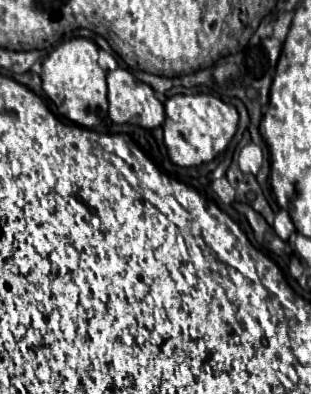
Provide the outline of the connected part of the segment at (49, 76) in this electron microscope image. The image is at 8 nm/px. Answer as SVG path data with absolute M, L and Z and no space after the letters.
M74 37L60 43L42 61L42 87L46 95L58 107L58 113L72 123L92 129L102 123L108 113L108 93L106 93L106 73L98 65L98 47L94 41L84 37Z

